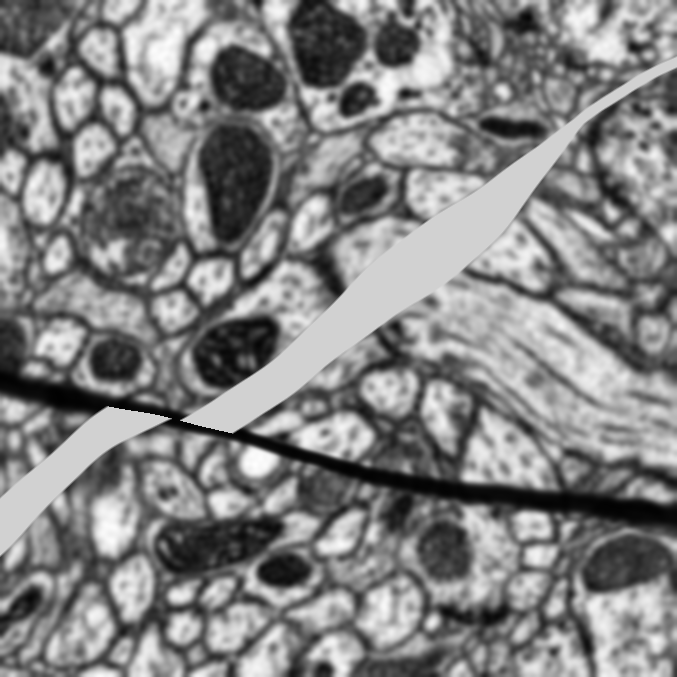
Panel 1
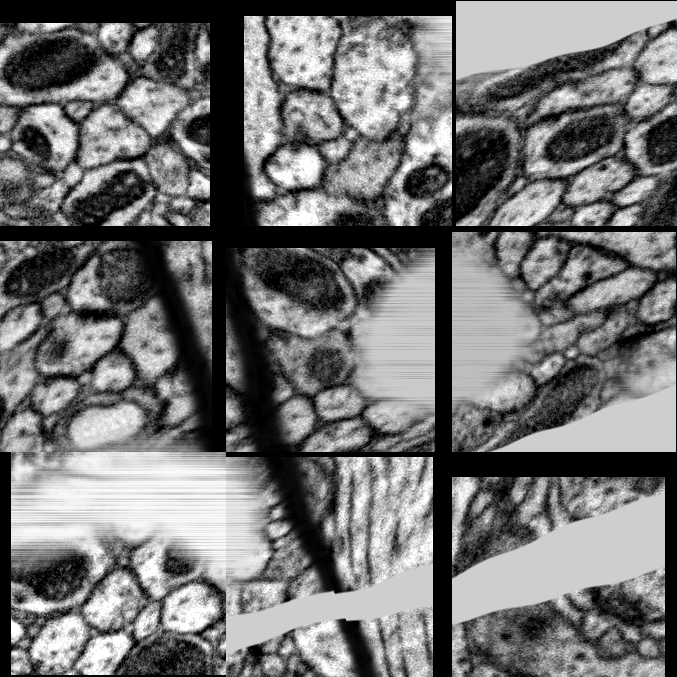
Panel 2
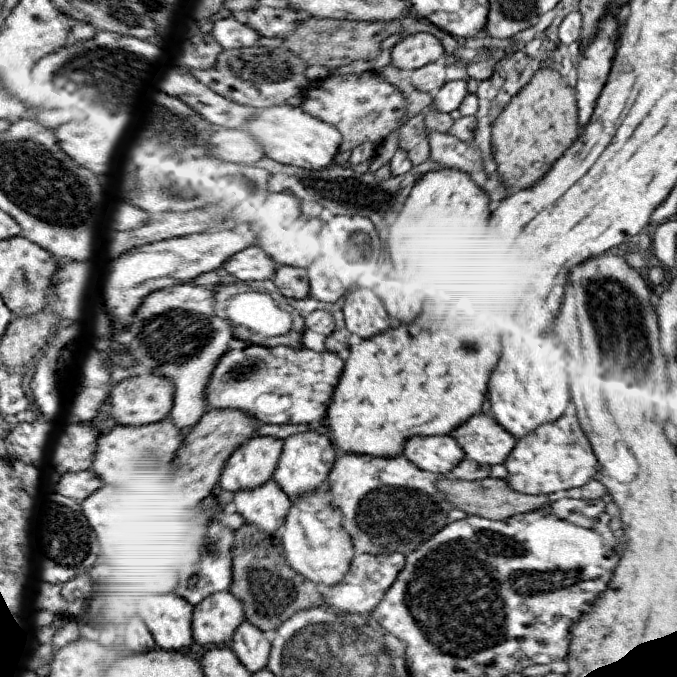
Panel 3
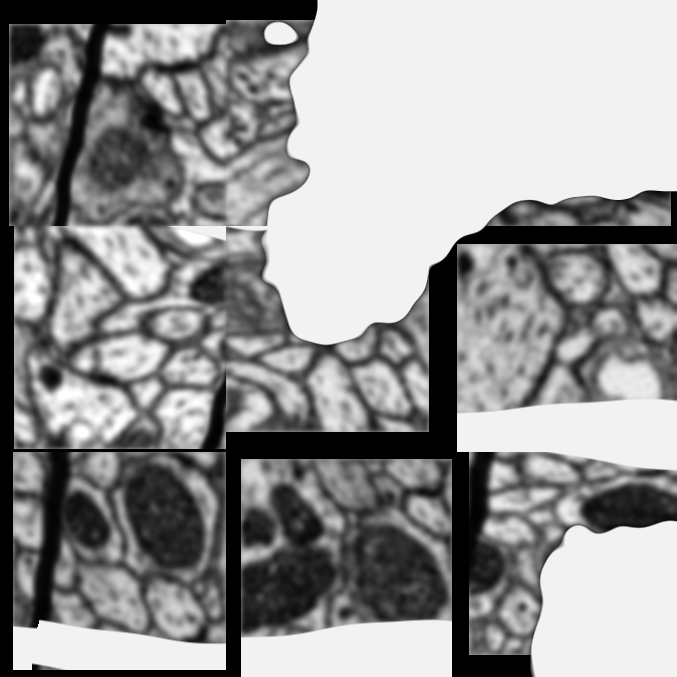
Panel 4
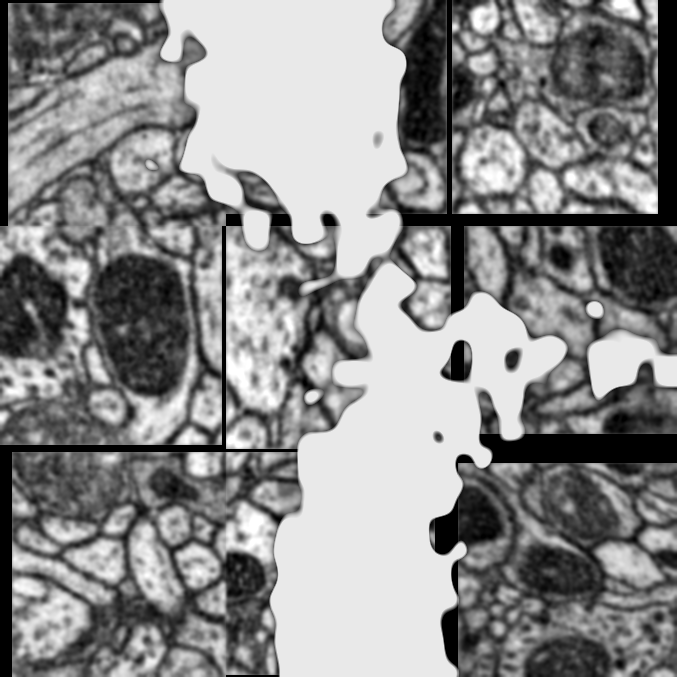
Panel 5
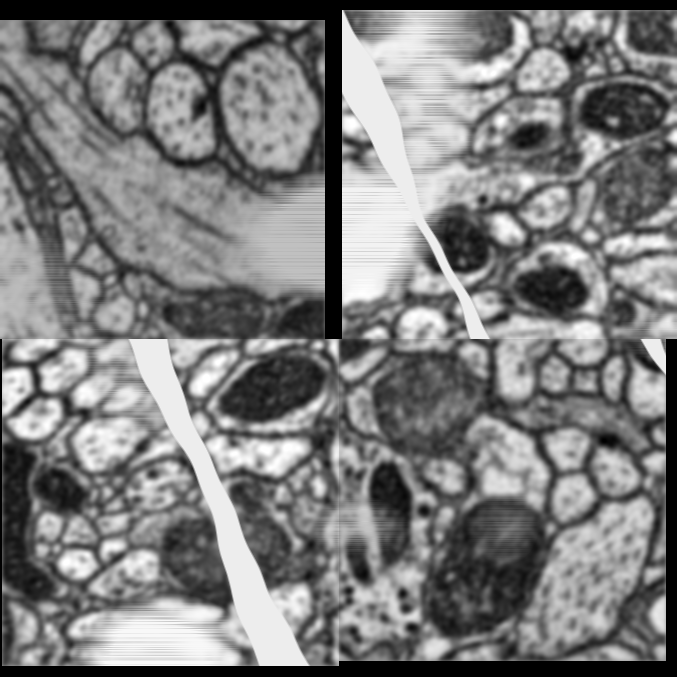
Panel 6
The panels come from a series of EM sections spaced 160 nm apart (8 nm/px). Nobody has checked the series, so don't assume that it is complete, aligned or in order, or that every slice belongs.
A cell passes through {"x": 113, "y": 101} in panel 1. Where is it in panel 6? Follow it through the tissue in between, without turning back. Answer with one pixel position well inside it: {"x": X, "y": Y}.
{"x": 477, "y": 356}

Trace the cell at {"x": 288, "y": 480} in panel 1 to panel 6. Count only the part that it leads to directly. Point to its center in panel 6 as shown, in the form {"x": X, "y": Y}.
{"x": 422, "y": 328}

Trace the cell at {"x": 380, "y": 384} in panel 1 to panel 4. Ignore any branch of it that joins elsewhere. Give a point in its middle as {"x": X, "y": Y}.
{"x": 581, "y": 276}

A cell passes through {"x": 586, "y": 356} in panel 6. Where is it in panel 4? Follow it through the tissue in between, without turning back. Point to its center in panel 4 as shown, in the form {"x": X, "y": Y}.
{"x": 379, "y": 385}

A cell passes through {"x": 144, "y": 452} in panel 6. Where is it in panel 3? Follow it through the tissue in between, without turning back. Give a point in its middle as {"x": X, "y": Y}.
{"x": 236, "y": 146}

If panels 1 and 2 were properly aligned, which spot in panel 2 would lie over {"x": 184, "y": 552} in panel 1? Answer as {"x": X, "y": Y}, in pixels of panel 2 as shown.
{"x": 164, "y": 59}

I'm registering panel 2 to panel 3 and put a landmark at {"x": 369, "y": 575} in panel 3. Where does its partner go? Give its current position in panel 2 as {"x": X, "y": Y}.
{"x": 376, "y": 284}

